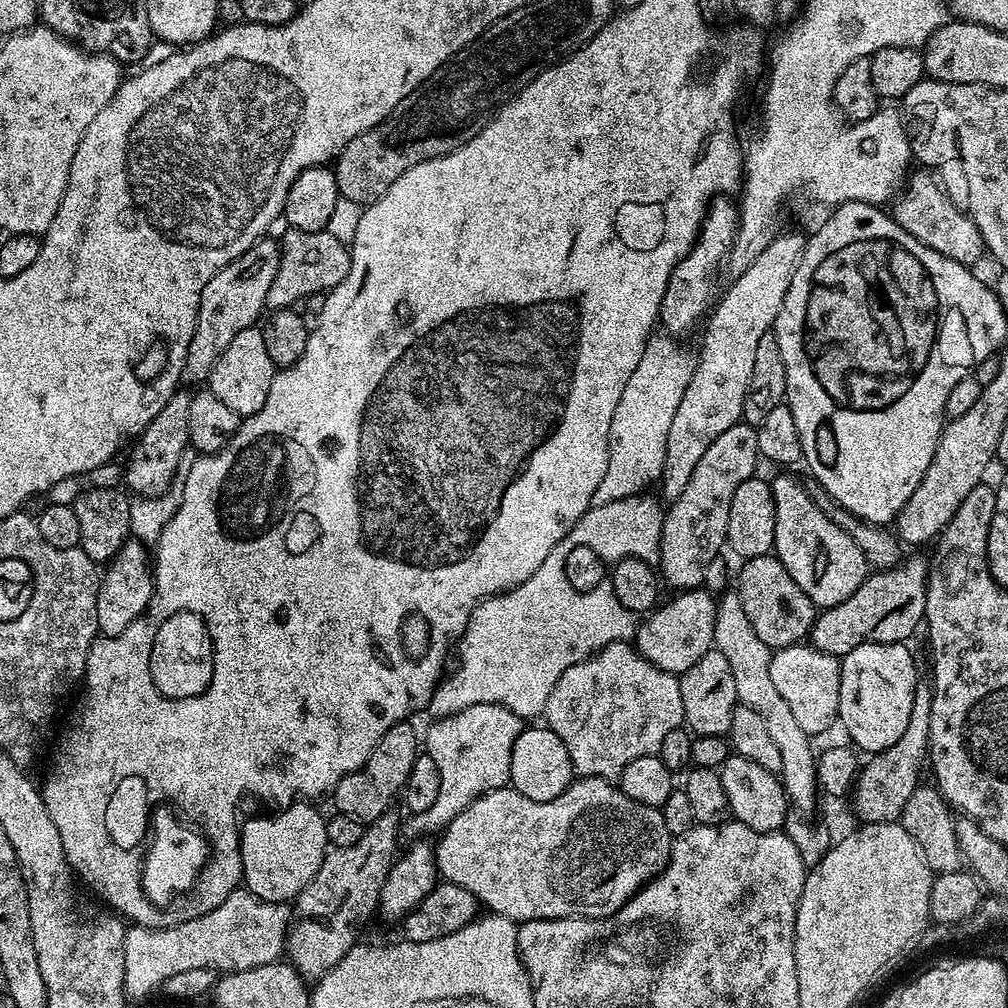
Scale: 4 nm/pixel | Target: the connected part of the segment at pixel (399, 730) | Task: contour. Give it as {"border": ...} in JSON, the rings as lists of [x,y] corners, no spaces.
{"border":[[[405,722],[390,726],[382,734],[382,738],[374,746],[370,758],[358,770],[346,774],[342,782],[334,789],[336,796],[335,811],[346,818],[354,818],[354,822],[362,825],[369,825],[393,807],[392,799],[401,795],[406,778],[414,766],[418,755],[418,738],[416,732],[411,728],[411,723]]]}

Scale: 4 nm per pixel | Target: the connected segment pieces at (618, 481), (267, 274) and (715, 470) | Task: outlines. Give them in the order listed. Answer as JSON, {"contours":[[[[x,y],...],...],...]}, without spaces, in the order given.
{"contours":[[[[649,339],[644,348],[642,358],[638,358],[638,367],[630,374],[630,382],[626,382],[626,390],[622,390],[622,398],[618,398],[618,407],[614,410],[614,418],[610,422],[610,442],[608,443],[608,469],[602,482],[598,482],[598,490],[594,490],[592,503],[604,504],[618,502],[622,498],[641,495],[648,487],[659,481],[664,471],[666,458],[666,434],[670,434],[670,421],[674,418],[674,410],[678,410],[678,402],[682,402],[682,394],[686,394],[686,386],[690,386],[694,367],[693,353],[684,348],[676,348],[675,339]]],[[[268,239],[257,240],[250,250],[246,250],[246,254],[234,258],[234,262],[218,270],[218,274],[206,282],[206,290],[202,290],[198,306],[194,338],[190,338],[190,346],[179,365],[180,378],[185,385],[203,385],[214,370],[218,358],[222,358],[222,350],[226,350],[226,346],[230,346],[230,342],[234,342],[242,330],[253,327],[265,315],[266,294],[270,294],[270,282],[274,282],[274,274],[278,274],[280,265],[280,245],[275,239]]],[[[743,422],[730,426],[730,430],[718,434],[718,438],[710,442],[698,466],[694,466],[694,474],[690,474],[686,490],[682,490],[682,494],[678,494],[678,498],[667,505],[661,526],[658,572],[665,585],[668,583],[676,588],[672,590],[687,590],[703,585],[703,571],[710,566],[710,562],[714,562],[716,556],[721,555],[726,544],[730,498],[734,498],[734,490],[738,490],[742,482],[757,475],[756,460],[755,427]]]]}

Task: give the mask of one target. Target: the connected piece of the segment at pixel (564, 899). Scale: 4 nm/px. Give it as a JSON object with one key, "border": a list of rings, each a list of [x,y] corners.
{"border":[[[586,776],[573,779],[568,789],[550,802],[534,802],[511,786],[483,792],[450,821],[448,826],[439,833],[438,839],[440,841],[435,841],[434,844],[436,871],[447,883],[462,886],[462,890],[468,890],[470,894],[474,894],[474,898],[489,913],[505,916],[507,920],[523,922],[526,920],[575,920],[577,918],[602,920],[605,916],[613,916],[635,892],[667,866],[674,837],[666,830],[666,822],[658,808],[642,806],[642,802],[634,802],[634,798],[626,798],[626,794],[620,791],[619,787],[603,780],[601,776]]]}

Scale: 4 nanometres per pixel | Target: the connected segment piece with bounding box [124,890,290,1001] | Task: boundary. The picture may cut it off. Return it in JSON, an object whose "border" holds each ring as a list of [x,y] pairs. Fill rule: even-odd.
{"border":[[[247,890],[232,892],[210,914],[195,916],[169,928],[129,927],[124,934],[125,993],[133,1001],[140,1000],[155,988],[163,989],[166,978],[174,978],[174,974],[186,970],[211,968],[217,974],[227,974],[277,963],[285,955],[289,927],[288,904],[262,901]]]}

